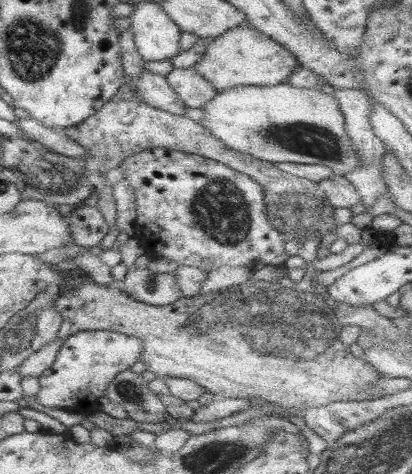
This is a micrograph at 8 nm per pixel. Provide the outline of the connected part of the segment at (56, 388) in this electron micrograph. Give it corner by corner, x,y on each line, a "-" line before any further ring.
74,331
63,341
52,366
38,377
40,391
35,395
36,402
48,408
62,408
90,415
100,410
98,400
105,396
114,377
140,360
142,349
142,340
121,332

